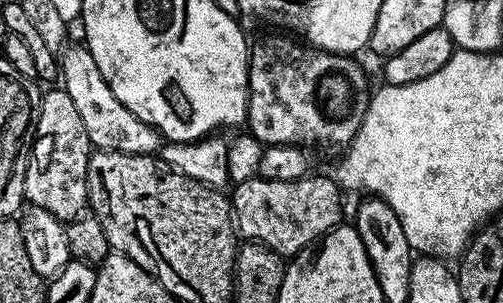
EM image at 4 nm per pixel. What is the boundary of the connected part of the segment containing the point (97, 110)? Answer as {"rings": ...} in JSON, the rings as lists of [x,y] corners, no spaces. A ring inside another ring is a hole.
{"rings":[[[69,44],[60,55],[60,83],[72,97],[80,118],[84,121],[84,129],[88,129],[91,144],[99,151],[119,151],[124,154],[151,155],[158,146],[164,143],[162,134],[152,125],[140,121],[127,107],[120,105],[116,93],[104,81],[98,71],[95,58],[83,44]]]}

